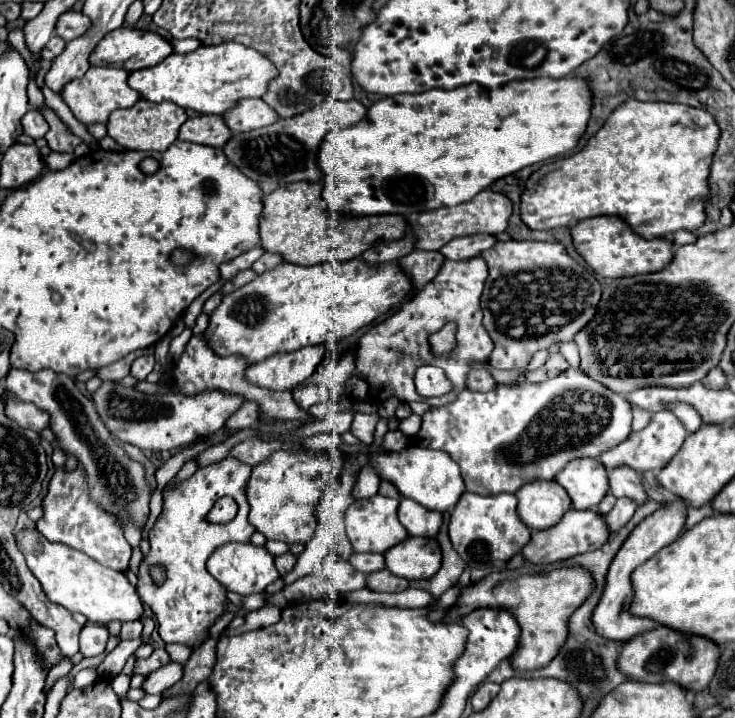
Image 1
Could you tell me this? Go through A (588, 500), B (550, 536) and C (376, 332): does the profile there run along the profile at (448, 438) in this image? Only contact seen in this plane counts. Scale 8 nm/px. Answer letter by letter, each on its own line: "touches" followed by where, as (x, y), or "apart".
A: touches (571, 461)
B: apart
C: touches (448, 402)

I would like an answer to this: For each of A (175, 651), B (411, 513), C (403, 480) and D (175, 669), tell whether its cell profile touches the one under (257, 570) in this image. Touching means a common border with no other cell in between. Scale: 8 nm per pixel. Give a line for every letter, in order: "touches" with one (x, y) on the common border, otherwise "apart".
A: apart
B: apart
C: apart
D: apart

